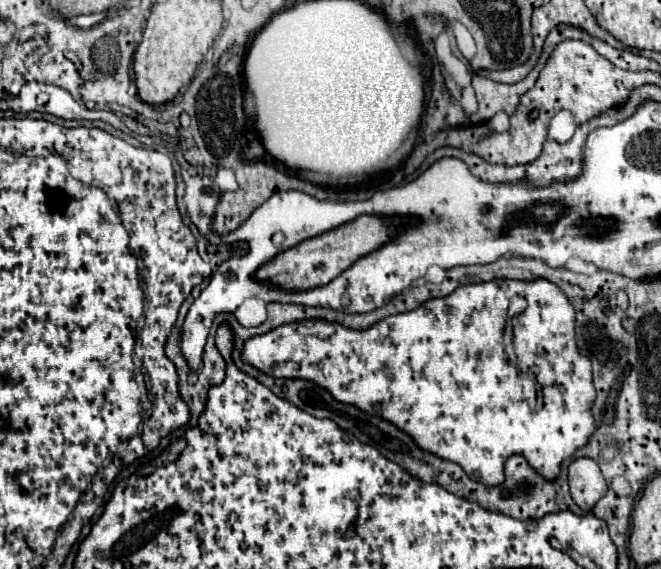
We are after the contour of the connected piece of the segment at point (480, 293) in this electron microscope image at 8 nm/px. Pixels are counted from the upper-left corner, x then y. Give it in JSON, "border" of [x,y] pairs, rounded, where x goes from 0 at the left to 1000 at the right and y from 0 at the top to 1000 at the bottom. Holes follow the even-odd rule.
{"border":[[[825,489],[803,496],[743,492],[697,503],[673,524],[649,527],[646,541],[634,538],[631,545],[579,559],[552,580],[534,580],[483,562],[428,569],[404,587],[377,594],[368,612],[368,633],[416,664],[474,668],[486,682],[498,685],[507,703],[534,710],[555,728],[573,728],[616,759],[634,787],[694,815],[713,844],[743,854],[758,851],[764,844],[761,815],[773,798],[791,798],[821,840],[840,844],[846,837],[849,812],[867,801],[873,787],[885,784],[900,759],[894,731],[894,710],[900,703],[894,636],[873,615],[867,569],[867,538],[843,499]],[[779,517],[794,524],[800,520],[800,552],[782,552],[782,583],[776,583],[776,601],[779,619],[785,619],[782,643],[773,643],[764,626],[761,573],[767,562],[770,524]],[[477,573],[492,573],[501,583],[495,583],[495,591],[480,591]],[[728,685],[737,685],[734,710]]]}

